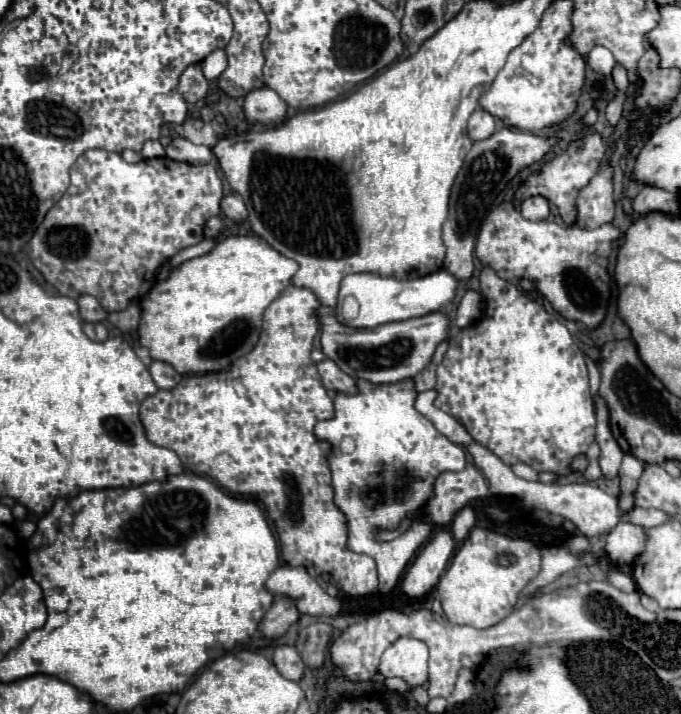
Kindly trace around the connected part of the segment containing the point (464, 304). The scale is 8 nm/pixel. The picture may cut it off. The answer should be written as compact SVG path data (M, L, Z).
M466 290L460 306L458 306L458 314L456 314L456 326L458 328L468 328L474 320L478 320L482 310L482 296L476 290Z

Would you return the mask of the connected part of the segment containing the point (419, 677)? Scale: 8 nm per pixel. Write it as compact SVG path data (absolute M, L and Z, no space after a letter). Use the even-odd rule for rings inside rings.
M398 638L380 660L382 676L400 676L410 686L420 686L428 680L428 646L416 638Z

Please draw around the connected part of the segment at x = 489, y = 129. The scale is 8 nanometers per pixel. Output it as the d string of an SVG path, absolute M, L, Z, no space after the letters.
M478 108L468 120L468 136L472 140L486 140L488 136L494 134L494 130L496 130L494 116L482 108Z

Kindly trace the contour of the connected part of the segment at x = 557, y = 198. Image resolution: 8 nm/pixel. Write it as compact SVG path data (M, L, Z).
M588 134L584 136L582 140L576 140L576 142L570 142L570 146L560 154L556 156L552 162L544 164L542 172L540 174L532 174L522 186L520 190L516 192L516 202L526 198L528 196L528 188L536 188L534 194L540 194L544 196L548 202L556 204L562 220L572 226L578 218L578 210L576 210L576 198L578 198L578 192L590 182L590 178L598 172L598 166L600 166L600 160L606 152L606 146L600 138L600 134Z

